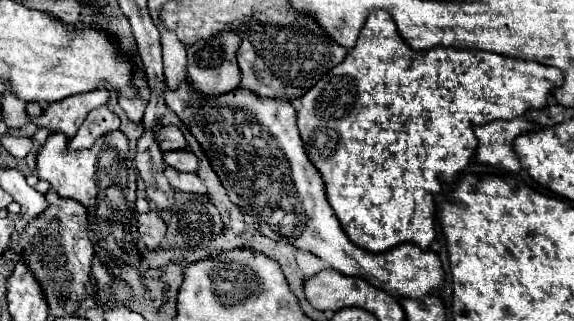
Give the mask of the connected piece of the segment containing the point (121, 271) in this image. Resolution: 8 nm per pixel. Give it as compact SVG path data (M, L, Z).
M123 132L103 134L89 150L67 150L63 134L51 134L37 154L37 176L47 180L61 198L71 198L87 208L87 232L95 248L95 256L113 278L121 278L129 286L129 298L139 300L145 294L141 278L141 250L135 220L135 168L129 158L127 136Z

